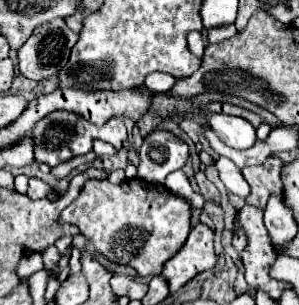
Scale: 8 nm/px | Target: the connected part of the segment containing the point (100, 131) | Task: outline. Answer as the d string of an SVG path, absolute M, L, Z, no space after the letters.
M56 110L56 112L50 112L48 116L44 116L42 120L38 120L36 126L32 128L30 136L34 142L34 160L44 162L48 166L56 166L74 156L90 152L94 140L104 140L104 142L110 142L112 146L122 146L122 142L126 140L126 126L120 118L110 118L102 128L98 128L74 112Z

